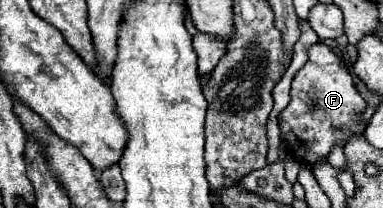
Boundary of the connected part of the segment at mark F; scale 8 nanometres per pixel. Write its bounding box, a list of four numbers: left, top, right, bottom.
[281,43,365,165]

